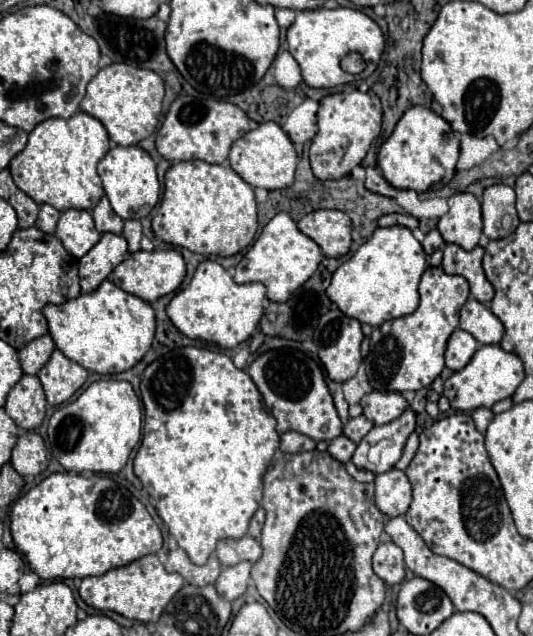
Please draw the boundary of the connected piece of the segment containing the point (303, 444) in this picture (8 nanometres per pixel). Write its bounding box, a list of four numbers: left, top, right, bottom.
[281,431,315,453]

